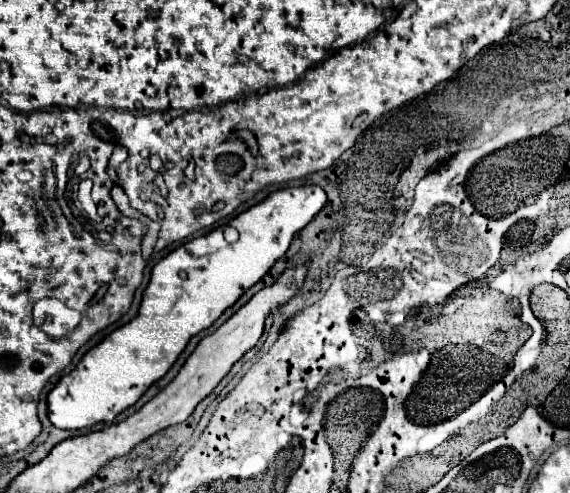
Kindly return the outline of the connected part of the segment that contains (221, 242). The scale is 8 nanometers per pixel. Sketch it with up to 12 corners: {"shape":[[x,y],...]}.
{"shape":[[282,188],[152,268],[138,316],[50,392],[112,424],[324,204]]}

